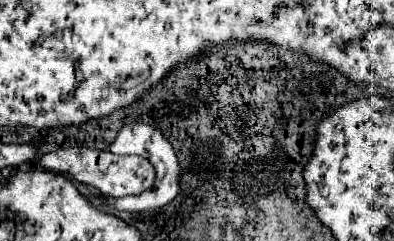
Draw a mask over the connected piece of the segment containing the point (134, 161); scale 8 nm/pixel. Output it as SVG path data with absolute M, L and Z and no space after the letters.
M60 148L56 152L44 154L40 158L40 162L44 168L48 168L52 172L68 174L74 180L90 184L90 186L98 188L102 194L112 196L112 198L140 194L142 190L152 186L154 174L156 174L154 166L144 156L116 156L112 152L100 152L94 148Z

